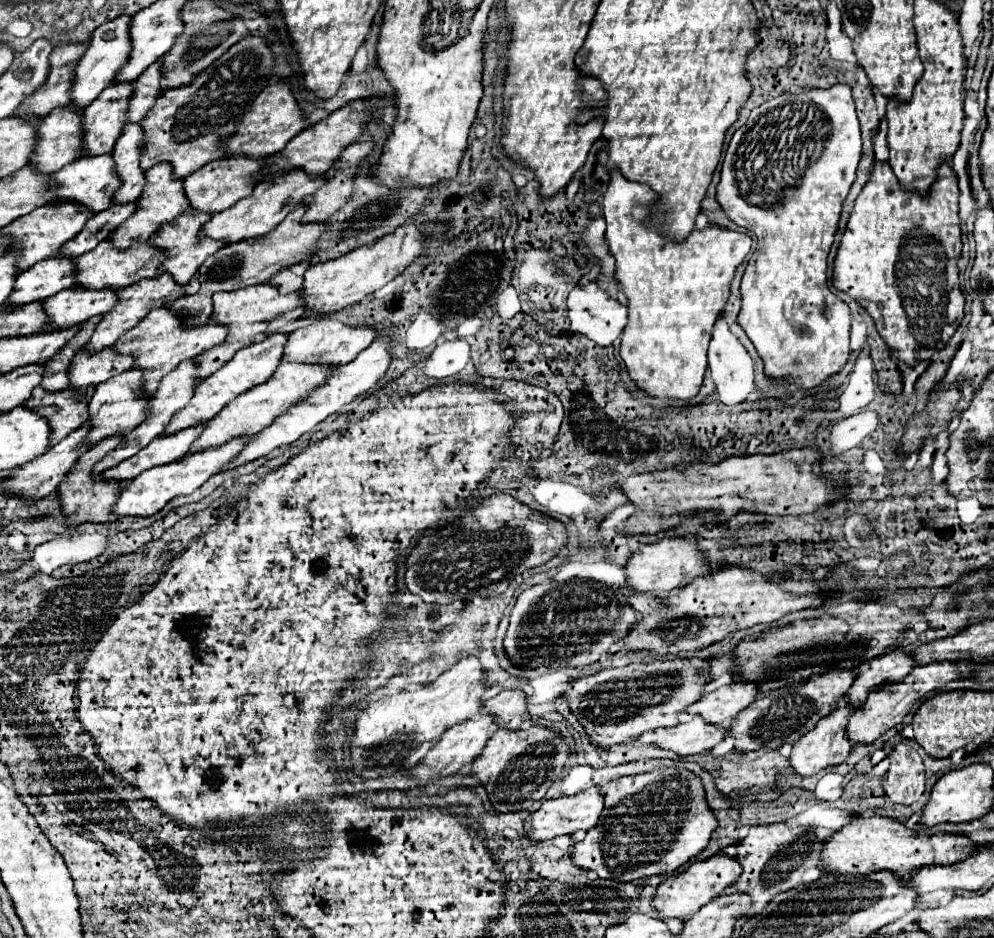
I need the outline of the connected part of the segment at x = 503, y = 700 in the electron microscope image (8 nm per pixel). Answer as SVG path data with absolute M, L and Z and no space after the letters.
M505 689L493 699L485 701L485 713L495 717L497 727L503 729L519 729L523 723L523 715L527 709L527 701L521 689Z

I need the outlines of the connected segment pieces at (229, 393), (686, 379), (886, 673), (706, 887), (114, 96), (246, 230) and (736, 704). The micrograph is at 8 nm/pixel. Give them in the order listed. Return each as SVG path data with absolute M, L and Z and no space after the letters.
M271 335L261 343L239 349L239 353L235 353L235 357L227 365L223 365L219 371L215 371L213 375L209 375L207 379L203 379L199 383L199 387L195 389L195 395L191 397L191 401L183 409L179 409L179 413L175 413L175 417L169 421L163 435L171 435L179 429L187 429L189 425L199 425L199 421L213 419L231 399L245 393L253 385L261 385L263 381L267 381L275 373L277 365L281 363L285 343L287 343L287 335Z
M619 171L611 173L611 183L603 199L603 213L607 221L607 245L609 253L615 257L615 279L627 297L629 309L629 323L621 335L619 355L627 365L631 381L649 397L689 401L699 393L699 387L703 383L711 331L717 317L725 311L731 281L735 277L737 265L743 263L751 249L751 237L709 225L703 231L693 231L683 243L667 241L659 235L657 229L643 223L647 219L635 219L631 213L635 207L649 209L649 205L653 205L655 201L657 193L649 185L631 183L625 177L621 177Z
M891 651L883 657L875 657L869 661L867 669L855 677L851 689L847 691L847 697L843 697L843 703L857 709L867 701L867 695L877 689L883 683L899 683L909 671L915 667L915 661L907 655L907 651Z
M713 855L705 861L697 861L693 865L689 865L685 871L665 879L653 897L653 907L659 911L659 919L681 919L685 921L687 915L697 913L703 905L707 905L711 899L719 897L723 893L723 889L731 887L741 873L741 865L737 863L737 859L733 857L723 857L723 855Z
M133 83L109 85L83 109L83 133L87 133L87 155L109 153L121 135Z
M301 169L281 173L281 175L277 175L269 181L257 183L249 197L241 199L231 209L225 209L221 213L211 215L211 219L203 225L203 237L211 237L211 239L223 241L227 245L229 243L239 243L239 241L245 241L245 239L251 239L251 237L261 237L261 235L269 233L273 227L277 227L295 207L299 207L303 197L313 195L325 183L327 183L325 179L311 179Z
M731 683L727 687L719 687L709 695L703 695L699 701L695 701L695 705L689 705L685 713L699 715L703 721L717 725L741 713L755 699L757 699L755 683Z

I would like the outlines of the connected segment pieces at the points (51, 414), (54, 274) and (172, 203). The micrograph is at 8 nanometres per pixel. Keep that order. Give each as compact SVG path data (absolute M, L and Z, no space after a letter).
M39 387L35 389L35 393L31 393L31 401L25 407L49 421L51 445L55 445L71 431L83 425L83 419L87 413L87 401L91 395L93 391L89 391L85 399L81 399L81 397L75 397L71 389L65 389L61 393L47 393Z
M49 257L35 263L15 279L15 293L7 305L25 305L31 301L43 301L63 289L69 289L75 281L75 263L65 257Z
M159 163L145 171L147 185L137 201L139 209L135 209L135 213L127 221L123 221L123 225L119 225L119 229L115 229L115 233L109 233L111 241L115 241L115 249L129 249L135 243L147 241L151 237L151 233L155 233L163 223L189 211L189 199L183 195L183 183L175 181L171 177L171 169L173 167L169 163Z

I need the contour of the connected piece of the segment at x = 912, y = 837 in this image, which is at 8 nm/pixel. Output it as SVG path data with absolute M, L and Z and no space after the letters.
M855 817L849 825L835 831L823 845L823 861L819 863L827 873L867 875L877 871L891 871L899 877L917 871L921 865L951 865L969 857L975 845L965 835L935 833L925 835L911 831L887 817Z

